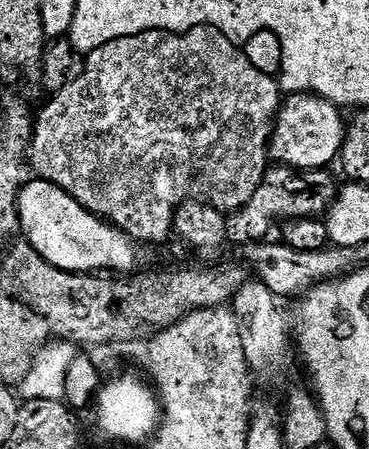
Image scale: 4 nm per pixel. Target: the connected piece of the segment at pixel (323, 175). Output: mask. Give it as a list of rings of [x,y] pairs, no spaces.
[[[277,166],[264,176],[264,183],[258,185],[254,197],[246,201],[238,210],[227,216],[229,236],[248,235],[244,237],[264,237],[268,230],[279,219],[283,221],[299,221],[302,219],[315,220],[323,216],[332,206],[333,199],[338,194],[338,182],[331,175],[331,170],[317,169],[301,171],[294,167]]]

